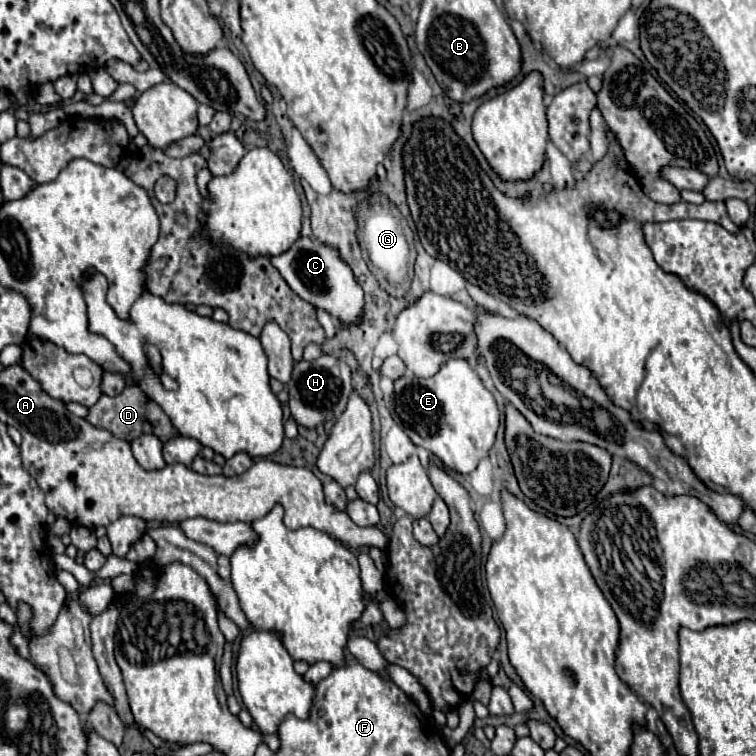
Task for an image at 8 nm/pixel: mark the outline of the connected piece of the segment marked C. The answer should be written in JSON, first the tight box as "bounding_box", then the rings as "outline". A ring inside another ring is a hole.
{"bounding_box":[270,237,364,325],"outline":[[[300,237],[286,253],[272,257],[270,261],[292,287],[292,291],[310,301],[314,307],[328,311],[332,317],[348,325],[360,319],[364,307],[362,287],[354,281],[352,269],[342,259],[338,259],[338,253],[334,253],[334,249],[328,245],[310,237]]]}

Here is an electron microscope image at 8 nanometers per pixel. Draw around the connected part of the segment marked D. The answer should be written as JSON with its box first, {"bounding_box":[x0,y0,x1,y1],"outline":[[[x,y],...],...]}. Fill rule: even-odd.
{"bounding_box":[86,383,178,443],"outline":[[[128,383],[120,395],[114,395],[114,397],[102,395],[102,397],[98,399],[98,403],[88,409],[86,421],[92,423],[94,427],[100,427],[100,429],[110,431],[114,437],[124,439],[124,441],[134,441],[136,437],[140,437],[140,435],[144,435],[144,433],[152,433],[152,435],[156,435],[162,443],[166,443],[168,439],[172,439],[172,437],[178,435],[176,427],[170,423],[168,415],[162,411],[162,407],[160,407],[158,403],[154,403],[154,401],[152,401],[138,385],[134,385],[134,383]]]}

